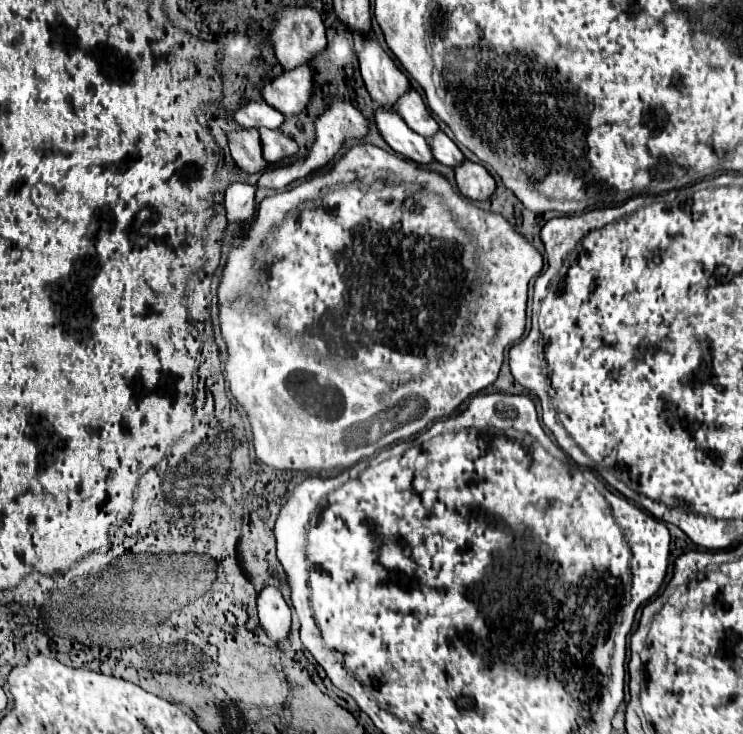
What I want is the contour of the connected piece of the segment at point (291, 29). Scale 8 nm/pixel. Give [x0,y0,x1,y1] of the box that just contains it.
[268,7,326,69]

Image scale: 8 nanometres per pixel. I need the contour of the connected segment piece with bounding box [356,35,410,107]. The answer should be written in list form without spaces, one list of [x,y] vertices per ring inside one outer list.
[[[360,35],[356,43],[360,71],[370,97],[378,105],[394,107],[392,101],[410,87],[408,77],[396,67],[392,57],[380,47],[372,35]]]

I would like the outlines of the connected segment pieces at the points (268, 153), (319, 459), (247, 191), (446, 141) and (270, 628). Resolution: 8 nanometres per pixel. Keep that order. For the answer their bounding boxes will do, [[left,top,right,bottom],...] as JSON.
[[258,127,298,163],[217,143,544,472],[226,181,256,221],[428,129,464,167],[258,587,290,645]]

